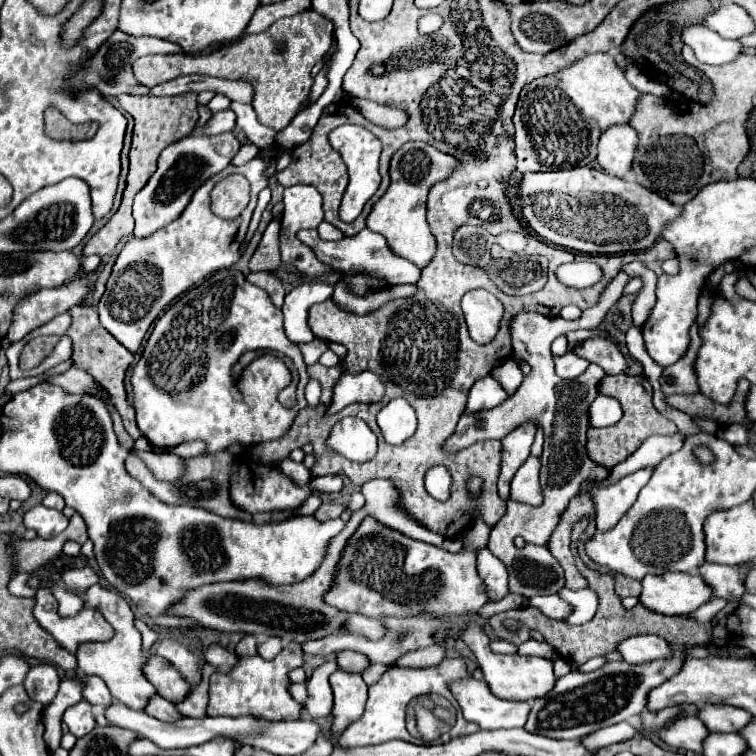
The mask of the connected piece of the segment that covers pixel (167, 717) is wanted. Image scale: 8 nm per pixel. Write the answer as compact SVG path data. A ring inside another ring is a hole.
M153 695L143 711L147 715L153 715L159 721L177 721L177 719L181 719L181 713L175 709L175 705L171 701L163 699L161 695Z

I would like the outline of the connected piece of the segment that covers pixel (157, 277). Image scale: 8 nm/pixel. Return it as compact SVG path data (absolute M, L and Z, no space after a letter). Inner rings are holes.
M255 157L253 161L235 167L229 165L225 171L213 175L209 181L205 181L191 197L187 209L167 227L155 231L149 237L135 237L131 235L129 241L123 245L111 277L107 281L107 289L97 305L97 313L101 319L101 325L131 353L135 353L151 327L151 323L159 317L159 313L181 293L187 289L199 285L215 271L221 271L225 267L233 267L239 261L239 235L241 241L245 239L251 213L257 205L257 193L267 187L267 179L263 177L267 163L261 157ZM231 173L241 173L251 183L251 201L245 207L245 211L231 219L219 219L209 211L209 191L217 181Z

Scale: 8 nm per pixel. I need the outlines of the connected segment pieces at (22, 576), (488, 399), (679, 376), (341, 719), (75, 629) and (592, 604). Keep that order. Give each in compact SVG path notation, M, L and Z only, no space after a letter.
M19 573L19 575L11 577L11 581L9 581L9 593L17 595L17 597L31 597L33 593L29 593L29 591L33 591L33 589L29 589L25 585L27 579L29 579L29 573Z
M487 375L475 381L475 385L471 387L463 415L473 415L481 409L491 409L493 405L503 403L507 397L509 397L507 391L491 375Z
M693 323L691 327L691 343L689 343L689 349L685 351L685 355L669 365L665 371L663 371L663 377L661 377L661 387L663 387L663 393L665 395L673 395L673 393L695 393L699 391L697 383L695 383L695 373L693 373L693 361L695 361L695 355L697 355L697 349L699 349L699 335L697 335L697 323Z
M337 669L329 681L335 693L333 737L339 737L345 725L361 717L365 701L367 701L367 685L359 673L347 673L343 669Z
M43 589L35 597L33 617L69 653L75 653L79 643L107 641L113 635L111 625L95 609L83 607L73 617L61 617L57 607L59 605L53 593L49 589Z
M567 587L561 589L561 599L571 605L571 613L565 617L565 623L569 625L583 625L593 619L595 609L597 609L597 595L591 589L579 589L571 591Z

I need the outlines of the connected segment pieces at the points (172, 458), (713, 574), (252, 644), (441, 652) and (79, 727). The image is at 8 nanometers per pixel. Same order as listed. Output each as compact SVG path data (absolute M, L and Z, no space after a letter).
M163 451L163 453L141 453L141 461L149 467L149 471L153 473L155 479L161 479L161 481L179 481L181 479L181 465L183 463L183 457L177 457L175 453L169 453L169 451Z
M705 561L699 567L699 575L713 589L715 597L723 597L727 601L733 601L745 593L739 567L727 567L727 565L717 565L717 563Z
M243 635L243 639L237 643L235 653L241 655L255 655L257 653L257 637L255 635Z
M431 645L431 647L419 649L419 651L407 653L407 657L397 661L395 665L399 665L399 667L433 667L443 657L445 657L445 647L443 645Z
M79 701L77 705L69 707L63 715L63 723L69 727L69 731L75 737L83 737L89 731L93 731L95 719L93 719L93 713L91 713L91 703Z

